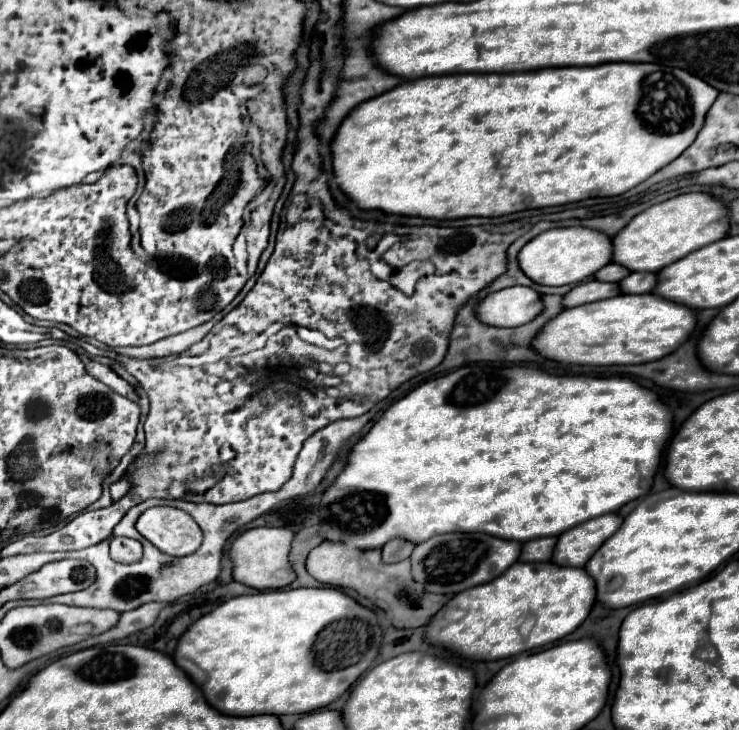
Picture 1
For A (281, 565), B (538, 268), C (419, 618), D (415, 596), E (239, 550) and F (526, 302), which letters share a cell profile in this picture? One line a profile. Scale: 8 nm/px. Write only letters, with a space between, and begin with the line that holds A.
A E
B
C D
F

